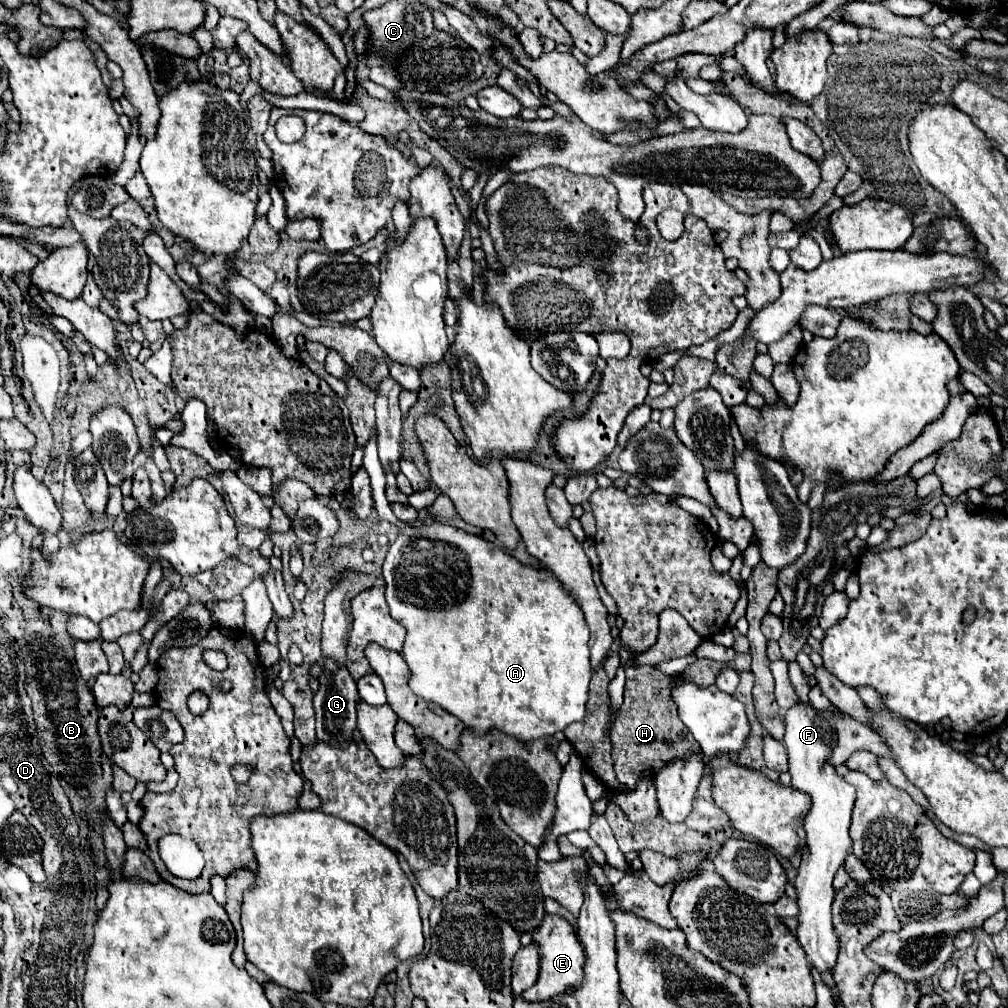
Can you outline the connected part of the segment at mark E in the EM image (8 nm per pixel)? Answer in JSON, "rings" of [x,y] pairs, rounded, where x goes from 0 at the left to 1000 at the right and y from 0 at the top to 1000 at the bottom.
{"rings":[[[541,909],[537,921],[533,923],[533,927],[529,927],[529,933],[535,937],[537,964],[533,974],[525,982],[521,982],[515,990],[521,994],[541,994],[549,992],[549,988],[561,986],[564,980],[572,980],[572,976],[576,976],[576,968],[580,968],[578,966],[580,948],[572,929],[568,927],[568,921],[553,909]]]}

